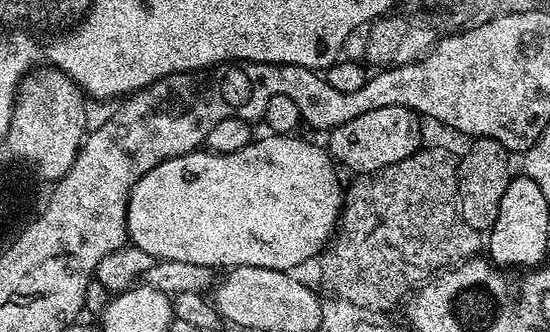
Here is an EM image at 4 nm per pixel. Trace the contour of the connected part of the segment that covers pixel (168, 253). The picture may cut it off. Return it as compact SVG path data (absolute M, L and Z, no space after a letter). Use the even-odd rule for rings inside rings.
M266 135L260 139L253 139L245 147L232 153L212 153L206 147L192 150L191 153L167 157L157 163L131 189L131 196L127 198L127 235L130 244L136 249L145 251L152 259L160 261L180 261L181 263L197 263L212 267L234 267L248 265L249 267L265 267L266 269L281 269L295 271L302 261L316 256L331 241L336 231L340 212L345 204L344 186L339 186L339 177L335 174L336 162L322 144L314 145L311 141L302 141L299 135Z

